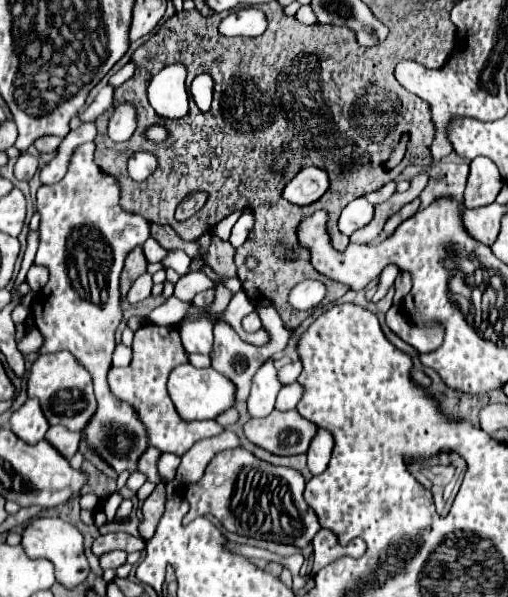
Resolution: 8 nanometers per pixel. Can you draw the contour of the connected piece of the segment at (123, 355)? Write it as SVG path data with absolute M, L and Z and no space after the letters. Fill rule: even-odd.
M117 344L112 355L112 366L125 367L129 365L132 358L131 347L123 346L123 344Z

